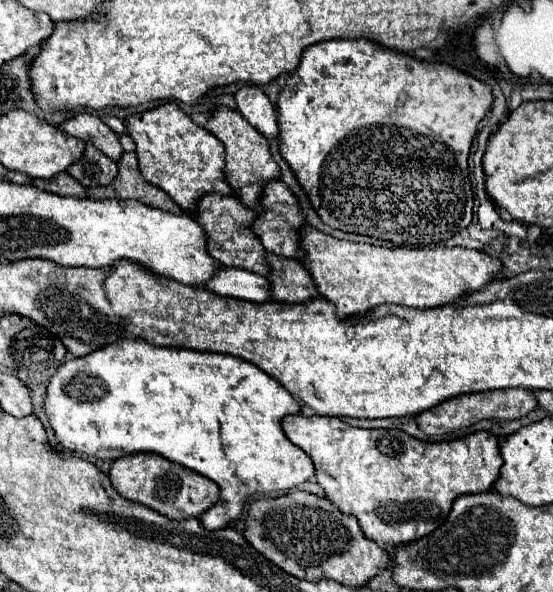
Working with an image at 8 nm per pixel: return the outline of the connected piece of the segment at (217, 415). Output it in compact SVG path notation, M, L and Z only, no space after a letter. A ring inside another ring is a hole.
M129 339L129 341L121 341L121 343L113 343L107 345L105 349L97 349L85 357L77 357L77 359L69 359L65 361L55 375L49 379L47 383L47 391L45 391L45 401L43 401L43 409L49 417L49 423L55 431L57 441L71 449L71 451L79 451L81 455L95 455L99 459L117 459L123 455L131 455L131 453L157 453L173 463L185 465L195 473L201 473L205 477L209 477L211 481L215 481L221 489L221 503L225 507L225 523L239 519L244 504L253 495L259 491L285 491L285 489L293 489L305 481L315 481L315 469L313 463L309 459L309 455L305 451L301 451L299 447L295 447L283 433L281 429L281 419L285 415L291 413L299 413L299 403L273 379L269 377L265 371L261 371L259 367L251 365L245 359L237 359L233 355L221 355L221 353L203 353L203 351L189 351L189 349L181 349L181 347L153 347L151 343L145 343L143 339Z

